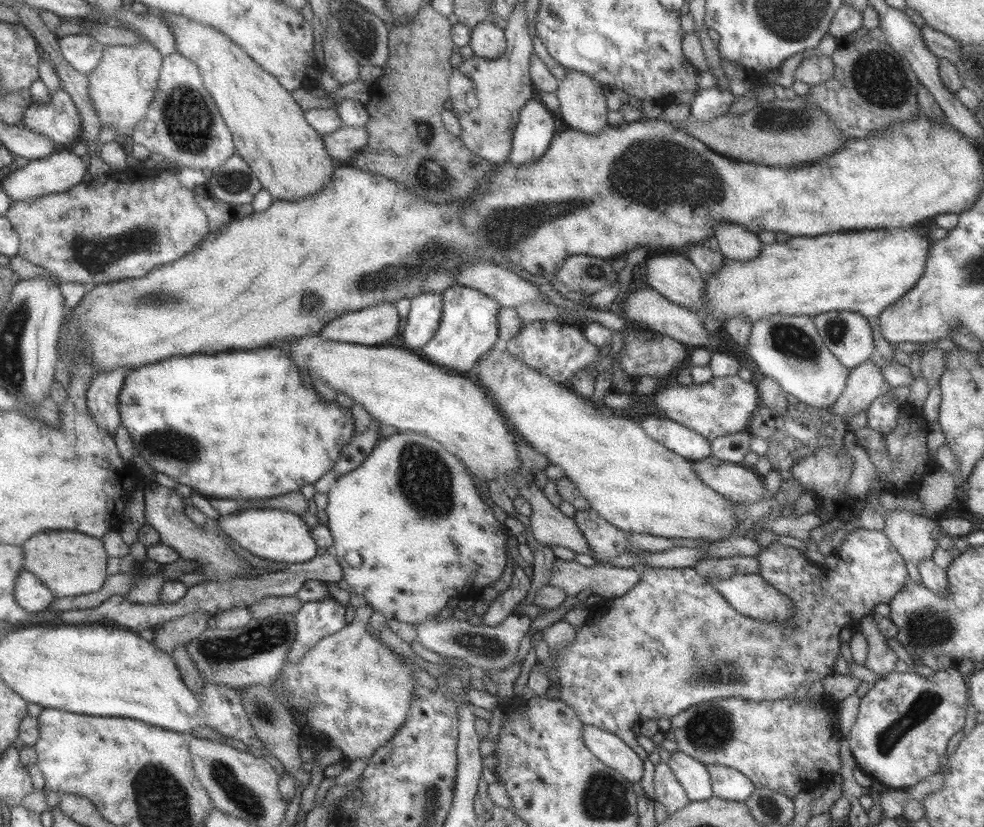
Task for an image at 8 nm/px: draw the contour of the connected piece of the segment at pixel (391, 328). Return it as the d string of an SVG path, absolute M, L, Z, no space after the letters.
M377 302L365 309L333 317L318 334L330 341L373 346L397 334L399 319L394 303Z

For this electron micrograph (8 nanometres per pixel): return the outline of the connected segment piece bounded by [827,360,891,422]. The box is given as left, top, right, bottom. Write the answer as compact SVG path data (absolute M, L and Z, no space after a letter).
M870 360L863 361L849 369L843 392L827 409L847 422L855 414L865 411L873 399L889 388L880 370Z

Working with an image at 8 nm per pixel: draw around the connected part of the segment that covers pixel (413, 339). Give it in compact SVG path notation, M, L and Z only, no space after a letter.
M426 292L410 298L409 313L399 340L403 348L421 348L437 330L441 316L440 294Z

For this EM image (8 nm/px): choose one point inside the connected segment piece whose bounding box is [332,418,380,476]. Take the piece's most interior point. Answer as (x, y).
(351, 455)

